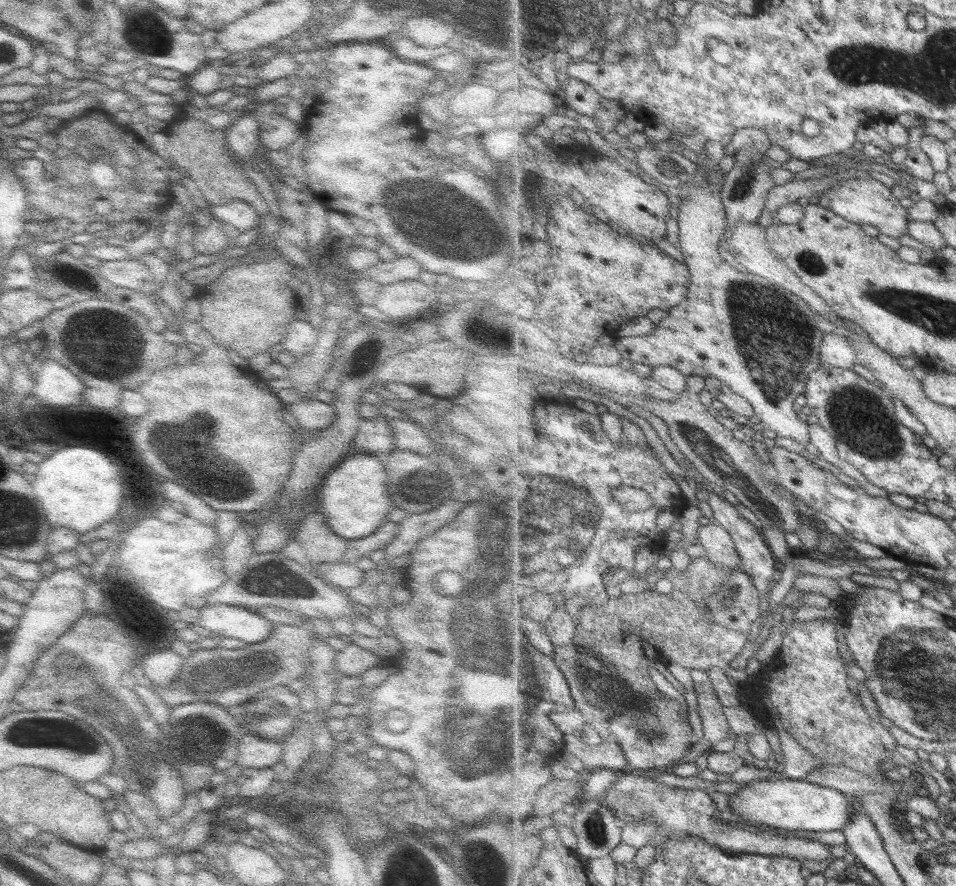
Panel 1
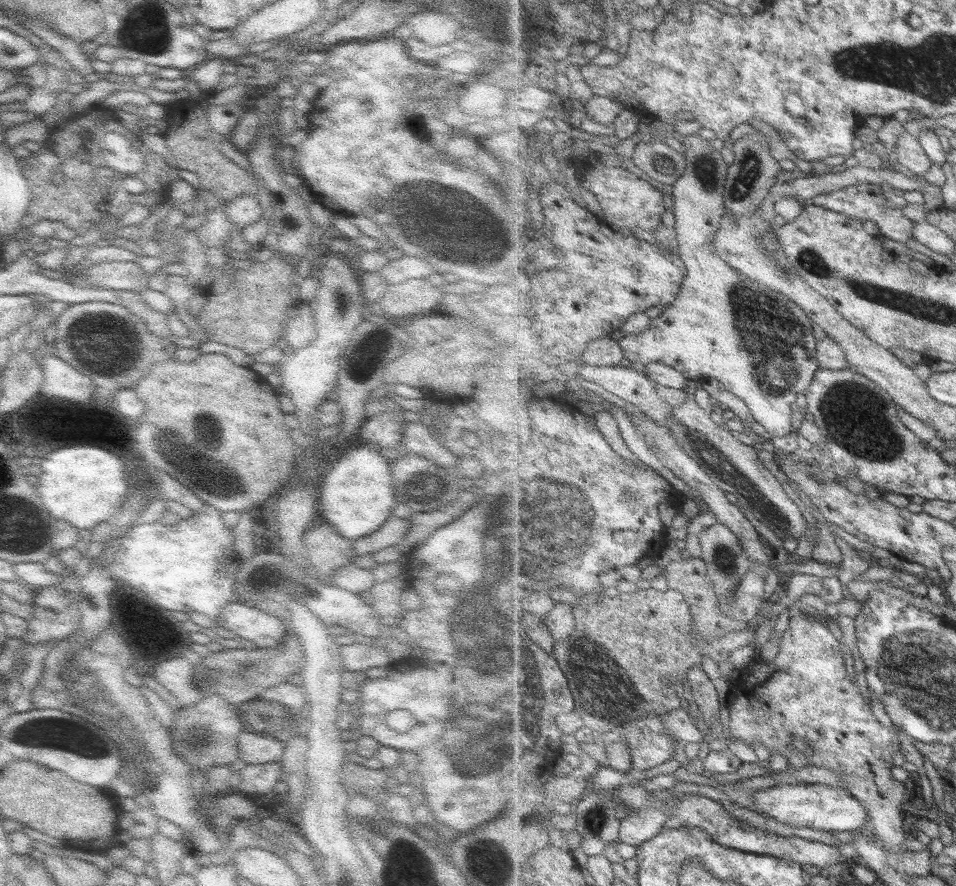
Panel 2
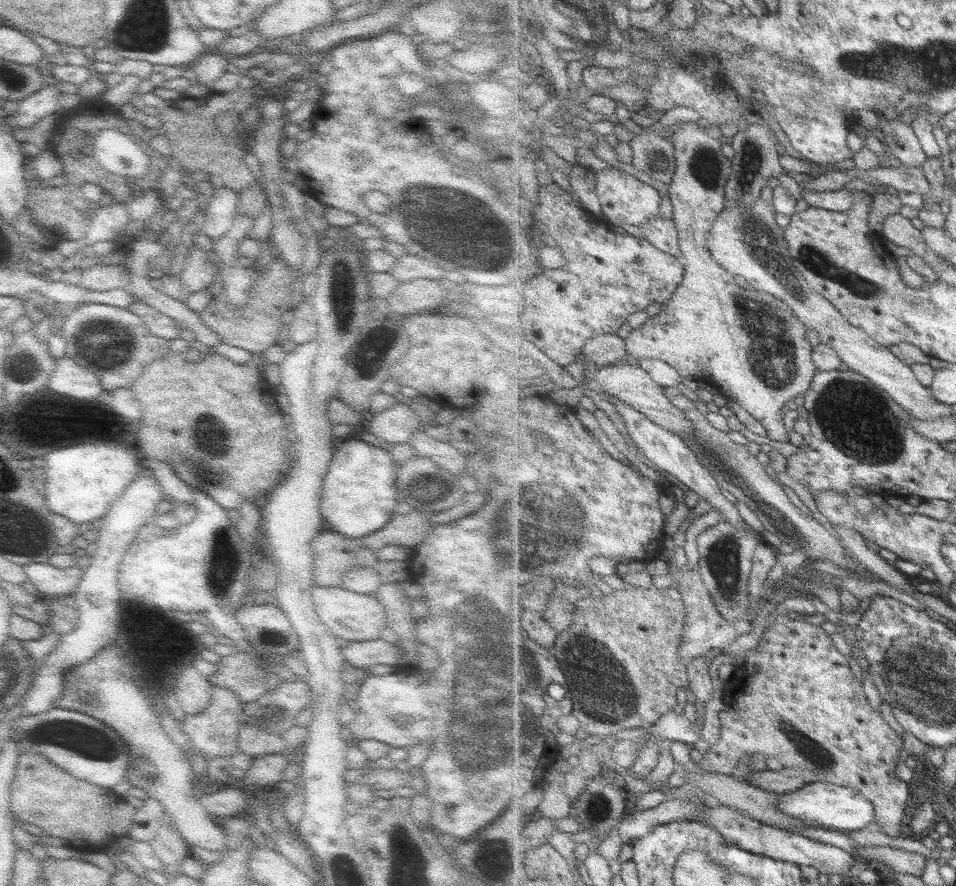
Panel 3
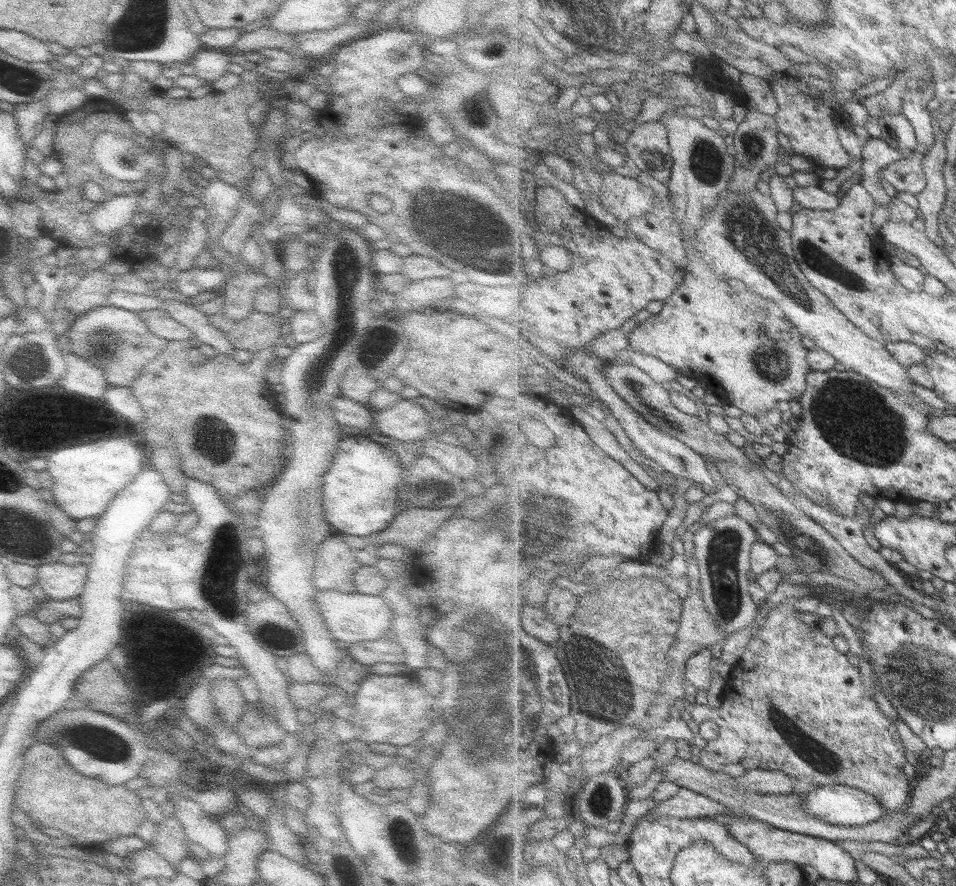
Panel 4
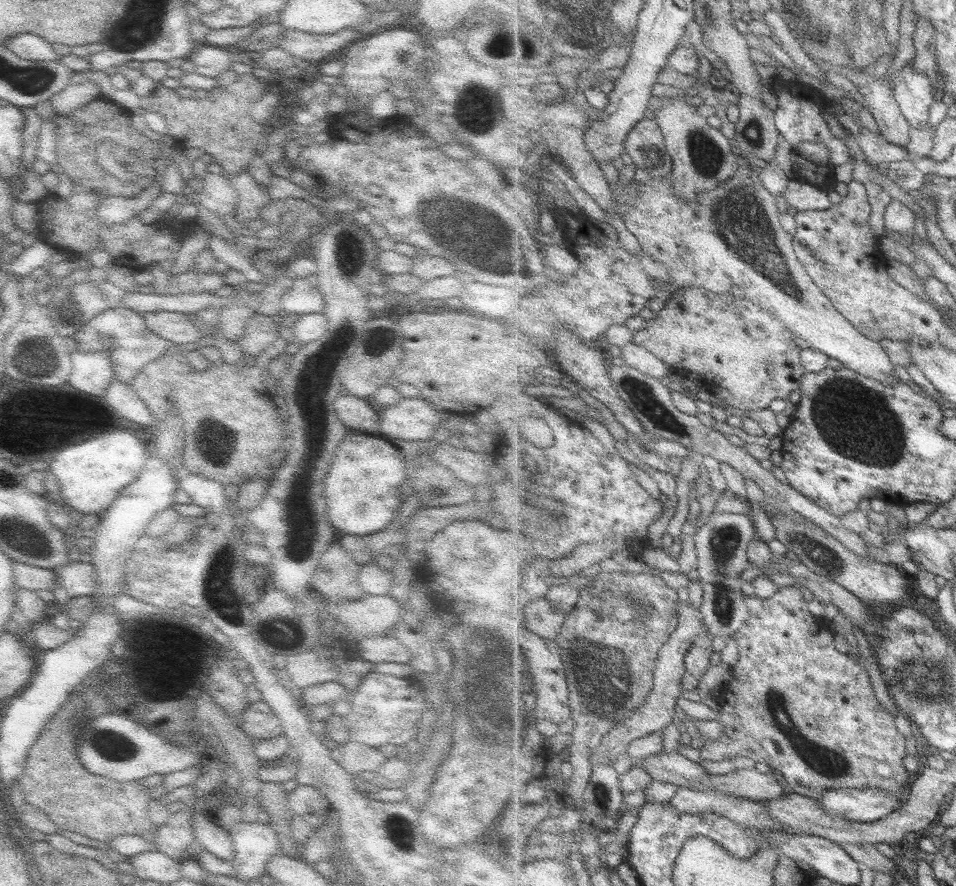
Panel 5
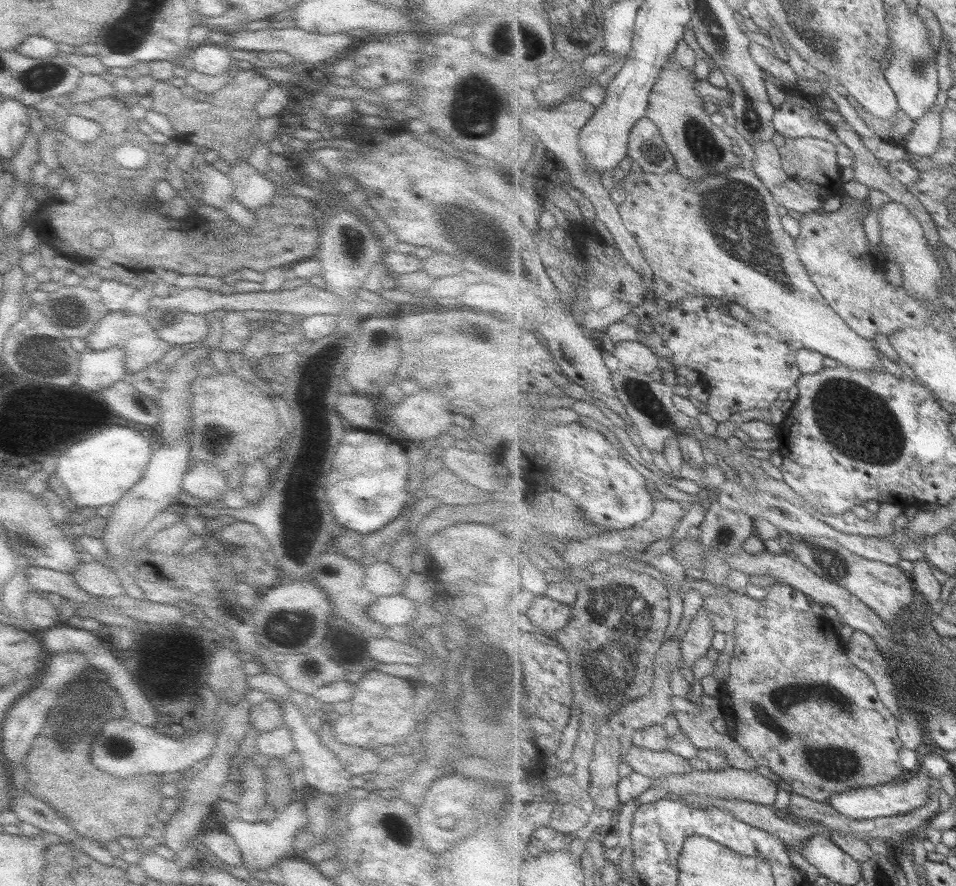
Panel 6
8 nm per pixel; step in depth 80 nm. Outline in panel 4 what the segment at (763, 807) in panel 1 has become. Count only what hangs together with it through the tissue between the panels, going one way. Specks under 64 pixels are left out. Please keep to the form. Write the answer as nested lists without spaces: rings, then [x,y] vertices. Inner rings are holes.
[[[817,785],[811,792],[801,795],[807,814],[835,826],[865,826],[885,816],[886,810],[879,798],[857,787],[845,785]]]

